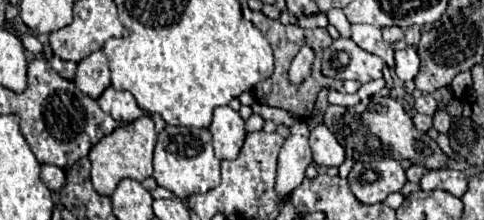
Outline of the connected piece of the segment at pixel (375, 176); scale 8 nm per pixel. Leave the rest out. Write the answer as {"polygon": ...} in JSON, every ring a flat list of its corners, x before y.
{"polygon":[[394,158,362,164,354,162,348,174,350,190,362,204,380,204,388,194,398,192,406,184,406,174]]}

